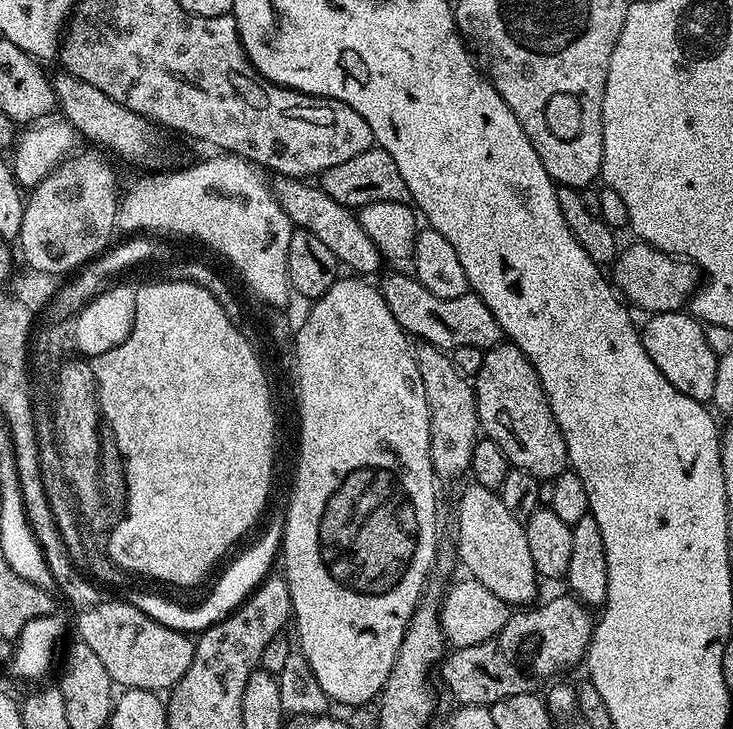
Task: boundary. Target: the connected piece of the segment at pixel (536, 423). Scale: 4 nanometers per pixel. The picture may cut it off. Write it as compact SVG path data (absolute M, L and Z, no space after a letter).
M501 342L485 351L482 370L474 377L476 409L483 435L498 442L509 465L548 482L569 467L566 442L548 405L542 382L534 366L517 344Z

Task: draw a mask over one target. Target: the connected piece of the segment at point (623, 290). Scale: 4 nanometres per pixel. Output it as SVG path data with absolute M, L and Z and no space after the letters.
M632 242L625 252L623 249L617 255L610 268L610 276L619 295L633 309L641 308L644 314L681 311L691 301L692 293L702 280L701 273L691 260L674 257L643 242Z

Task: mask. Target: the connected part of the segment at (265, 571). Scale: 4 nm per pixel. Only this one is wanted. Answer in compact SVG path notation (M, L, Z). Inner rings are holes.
M247 548L244 550L248 553L248 560L240 560L240 572L232 572L232 576L226 576L220 572L224 578L224 584L220 585L220 592L210 592L207 597L208 601L205 604L200 604L197 608L183 608L180 604L175 604L172 600L167 600L164 596L159 596L156 592L136 592L130 596L130 602L138 610L142 610L142 614L146 614L150 618L154 618L154 622L162 622L162 626L170 626L179 632L187 632L189 634L199 634L205 630L211 629L212 625L221 623L225 619L224 615L231 613L236 605L245 599L246 594L251 594L260 587L262 581L269 575L270 569L268 567L274 564L277 555L272 553L272 548L260 548L260 552L249 552Z

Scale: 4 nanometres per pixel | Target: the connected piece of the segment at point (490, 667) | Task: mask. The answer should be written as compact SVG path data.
M563 594L553 600L545 602L541 608L529 607L527 610L516 610L511 613L502 626L502 630L495 640L478 642L474 646L466 646L459 650L452 650L445 655L438 668L440 680L444 688L457 701L457 705L484 704L491 705L502 698L510 698L514 694L526 694L536 692L539 689L540 680L560 672L563 668L572 668L576 663L585 659L588 644L592 640L594 616L589 609L581 604L575 596Z

